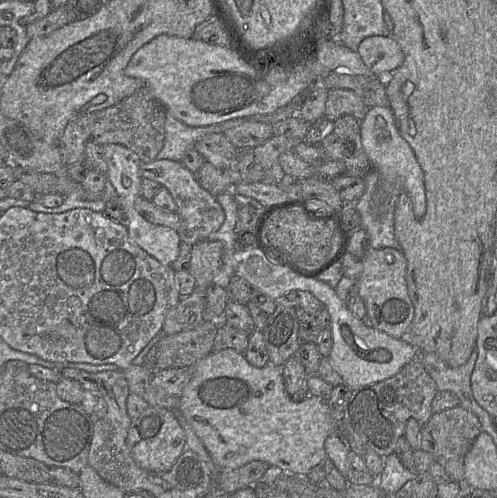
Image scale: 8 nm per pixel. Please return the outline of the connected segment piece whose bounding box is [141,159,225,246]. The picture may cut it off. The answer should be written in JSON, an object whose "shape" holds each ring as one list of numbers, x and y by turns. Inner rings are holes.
{"shape":[[155,159,150,163,141,163,142,179,149,179,165,187,174,199,180,219,178,235,181,242,191,246,207,239,220,229,225,220,225,213,213,196,196,180,194,173,187,169,180,161]]}

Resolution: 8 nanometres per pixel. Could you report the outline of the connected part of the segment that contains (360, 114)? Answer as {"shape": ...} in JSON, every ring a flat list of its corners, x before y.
{"shape":[[331,89,328,91,325,116,333,121,344,115,352,115,362,120,368,109,362,99,352,90]]}

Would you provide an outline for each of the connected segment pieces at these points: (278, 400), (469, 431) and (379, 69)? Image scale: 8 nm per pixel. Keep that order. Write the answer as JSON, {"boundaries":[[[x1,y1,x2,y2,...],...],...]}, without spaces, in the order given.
{"boundaries":[[[228,348,221,351,212,351,209,355,199,360,192,366,192,376,189,382,184,387,180,396,180,413,185,417,187,422,191,425,197,437,200,439,205,449,208,451,212,461,216,466,216,470,234,470,240,468,252,461,262,461,267,463,270,467,279,468,285,473,293,473,301,476,307,474,316,466,323,465,327,459,325,451,325,441,329,435,339,429,339,417,336,414,327,400,320,397,309,395,301,402,293,401,285,390,282,367,272,364,267,364,262,368,252,366,246,360,244,354,237,352,234,349]],[[457,405,433,414,426,424,434,440,433,456,452,481,464,481,465,457,480,434,475,414]],[[391,35,365,38,359,44,357,53,371,72,383,79,404,62,404,53]]]}

